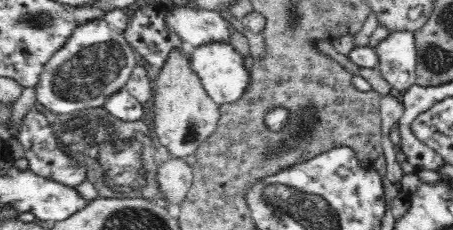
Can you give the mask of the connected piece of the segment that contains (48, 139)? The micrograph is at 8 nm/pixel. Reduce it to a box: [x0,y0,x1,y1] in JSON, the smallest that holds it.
[16,109,87,187]

